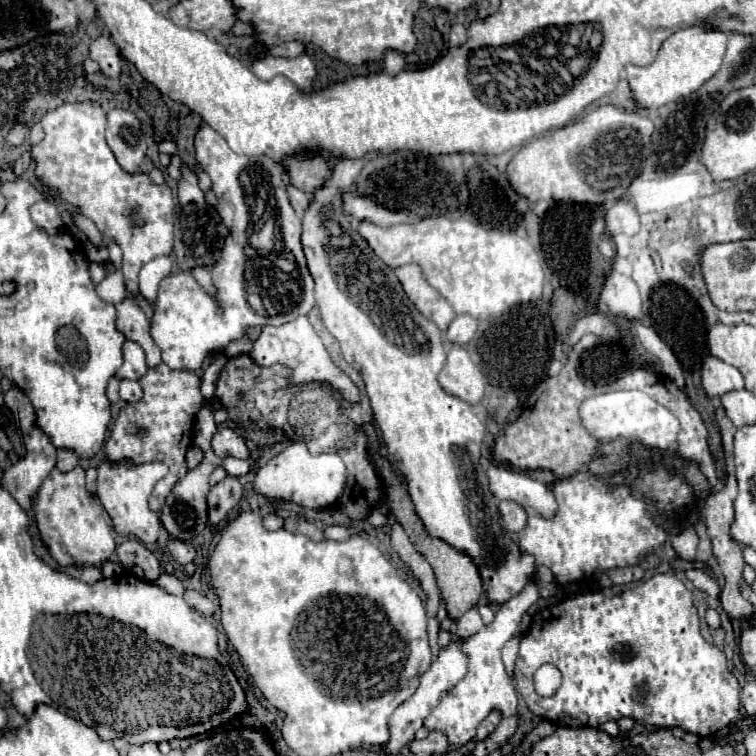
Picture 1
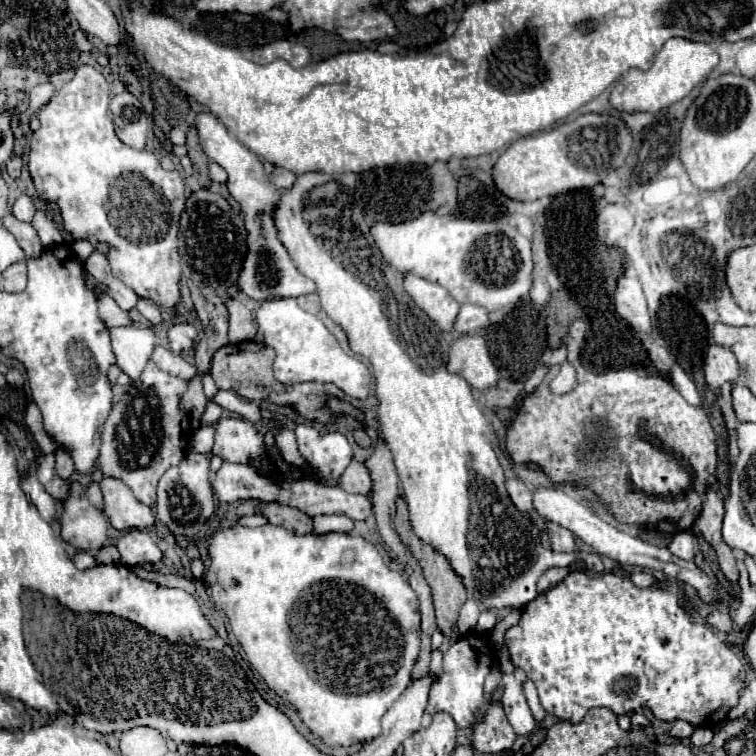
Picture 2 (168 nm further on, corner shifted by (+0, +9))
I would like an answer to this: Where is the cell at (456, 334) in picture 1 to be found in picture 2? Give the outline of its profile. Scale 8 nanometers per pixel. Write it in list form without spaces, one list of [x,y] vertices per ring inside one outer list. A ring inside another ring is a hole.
[[[459,303],[459,315],[457,315],[457,321],[455,321],[455,331],[457,333],[475,333],[475,331],[481,331],[489,325],[489,313],[483,309],[483,307],[477,307],[473,303],[465,303],[461,305]]]

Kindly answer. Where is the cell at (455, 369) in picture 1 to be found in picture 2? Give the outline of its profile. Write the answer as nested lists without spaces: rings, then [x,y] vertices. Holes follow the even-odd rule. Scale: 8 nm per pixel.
[[[483,335],[459,337],[451,345],[447,369],[461,375],[475,389],[495,387],[499,381],[497,367],[489,355],[487,339]]]

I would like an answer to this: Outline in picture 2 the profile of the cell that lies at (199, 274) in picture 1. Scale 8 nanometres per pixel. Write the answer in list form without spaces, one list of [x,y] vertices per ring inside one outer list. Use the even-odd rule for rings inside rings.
[[[239,295],[237,299],[227,301],[229,309],[229,341],[239,343],[239,341],[249,341],[255,335],[255,323],[253,315],[245,305],[247,297]]]

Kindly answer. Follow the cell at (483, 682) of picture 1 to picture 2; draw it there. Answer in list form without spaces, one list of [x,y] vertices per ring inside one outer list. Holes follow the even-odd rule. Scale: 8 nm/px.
[[[463,637],[449,647],[443,655],[443,675],[433,683],[429,691],[427,713],[435,715],[437,711],[449,713],[457,727],[471,727],[475,723],[475,715],[483,703],[483,681],[491,671],[491,651],[487,645],[475,637]]]

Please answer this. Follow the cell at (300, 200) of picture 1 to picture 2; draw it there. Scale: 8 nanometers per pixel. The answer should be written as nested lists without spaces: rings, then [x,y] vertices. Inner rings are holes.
[[[273,167],[273,171],[269,173],[269,179],[271,179],[271,183],[273,183],[277,189],[289,189],[289,187],[293,185],[295,177],[297,177],[295,173],[291,173],[291,171],[283,169],[283,167]]]

